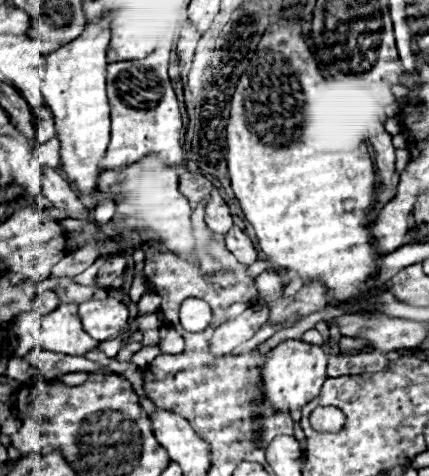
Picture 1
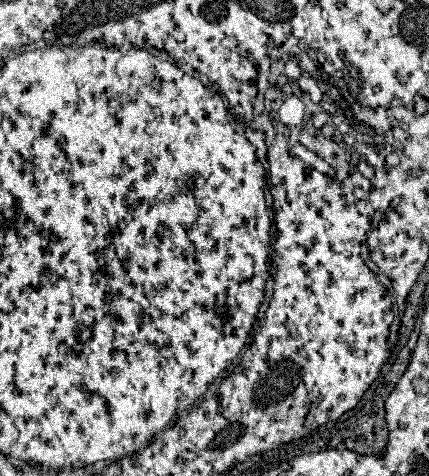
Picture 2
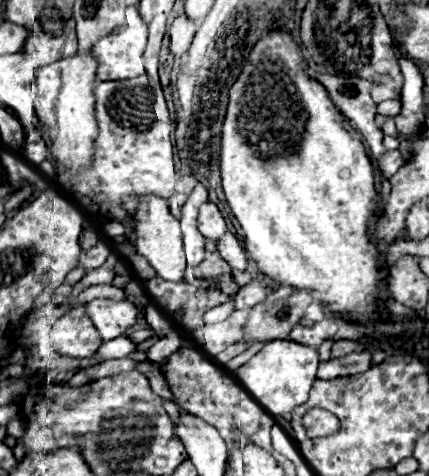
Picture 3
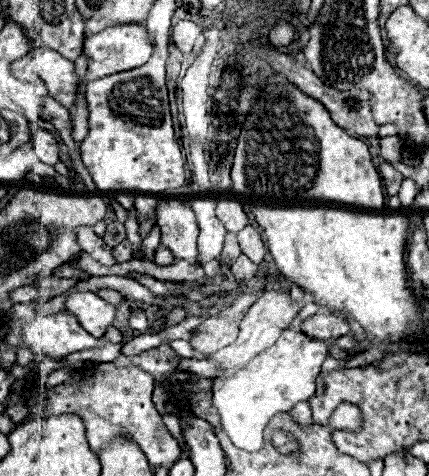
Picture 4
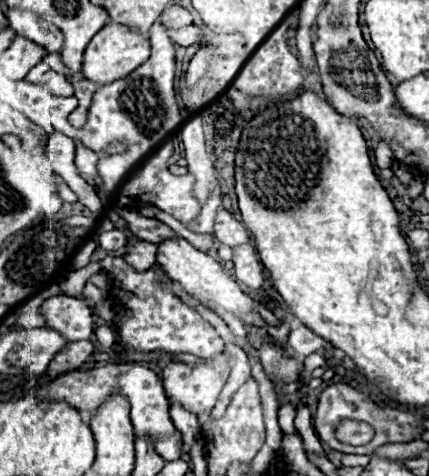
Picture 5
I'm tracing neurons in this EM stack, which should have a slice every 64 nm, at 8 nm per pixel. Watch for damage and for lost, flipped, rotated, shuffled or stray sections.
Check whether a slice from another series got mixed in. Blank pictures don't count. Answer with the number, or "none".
2

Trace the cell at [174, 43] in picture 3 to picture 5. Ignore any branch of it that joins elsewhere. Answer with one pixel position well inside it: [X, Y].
[177, 18]

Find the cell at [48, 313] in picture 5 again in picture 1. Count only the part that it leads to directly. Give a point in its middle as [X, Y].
[101, 319]

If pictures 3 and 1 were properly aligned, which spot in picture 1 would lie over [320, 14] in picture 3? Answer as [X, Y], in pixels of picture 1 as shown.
[325, 19]

